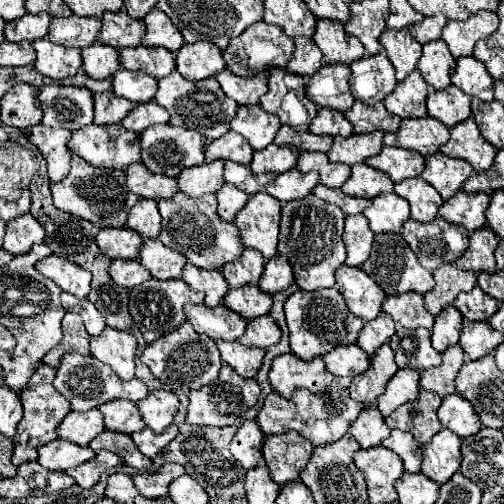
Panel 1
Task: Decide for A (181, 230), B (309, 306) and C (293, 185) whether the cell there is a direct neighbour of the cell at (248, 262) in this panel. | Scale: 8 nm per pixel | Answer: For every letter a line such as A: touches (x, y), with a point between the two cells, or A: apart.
A: touches (235, 260)
B: apart
C: apart

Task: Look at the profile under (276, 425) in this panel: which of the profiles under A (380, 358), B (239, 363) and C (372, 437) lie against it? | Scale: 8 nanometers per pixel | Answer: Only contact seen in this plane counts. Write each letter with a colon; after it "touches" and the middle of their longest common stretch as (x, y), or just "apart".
A: touches (355, 398)
B: apart
C: touches (355, 419)

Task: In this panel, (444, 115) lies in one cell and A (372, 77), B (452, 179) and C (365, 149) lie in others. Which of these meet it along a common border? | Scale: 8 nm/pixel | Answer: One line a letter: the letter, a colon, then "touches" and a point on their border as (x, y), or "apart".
A: apart
B: apart
C: apart

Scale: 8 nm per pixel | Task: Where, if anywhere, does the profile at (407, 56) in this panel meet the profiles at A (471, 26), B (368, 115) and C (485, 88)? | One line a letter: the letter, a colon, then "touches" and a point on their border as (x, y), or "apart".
A: apart
B: apart
C: apart

